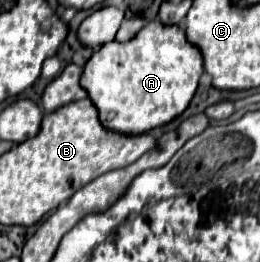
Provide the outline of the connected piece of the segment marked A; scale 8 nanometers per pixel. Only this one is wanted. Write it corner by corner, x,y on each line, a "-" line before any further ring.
159,20
147,22
129,42
109,42
99,46
81,74
81,86
87,90
91,102
99,110
99,120
105,128
123,134
141,134
159,128
179,116
191,102
199,78
203,74
203,54
191,44
181,26
167,26

